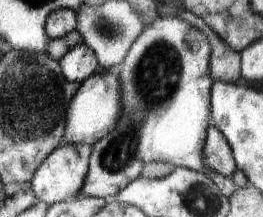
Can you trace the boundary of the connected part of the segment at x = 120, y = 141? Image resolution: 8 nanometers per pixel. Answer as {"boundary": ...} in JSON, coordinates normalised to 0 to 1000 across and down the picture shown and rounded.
{"boundary":[[[593,74],[559,111],[548,147],[490,226],[468,295],[441,318],[460,387],[468,516],[437,599],[350,673],[342,783],[300,903],[433,926],[437,903],[471,862],[540,811],[548,756],[574,747],[646,751],[665,770],[707,770],[776,797],[829,853],[859,912],[875,912],[909,871],[882,820],[806,797],[772,737],[787,604],[802,581],[802,419],[814,401],[814,369],[798,341],[798,263],[798,189],[707,92]]]}

